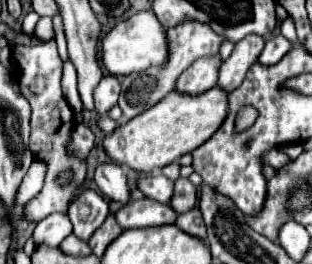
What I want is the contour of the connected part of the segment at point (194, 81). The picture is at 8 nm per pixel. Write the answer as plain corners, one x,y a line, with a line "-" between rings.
220,56
214,58
200,58
198,62
194,62
188,70
184,70
174,86
176,92
180,94
202,94
210,88
216,86
218,80
218,68
220,68
222,60

